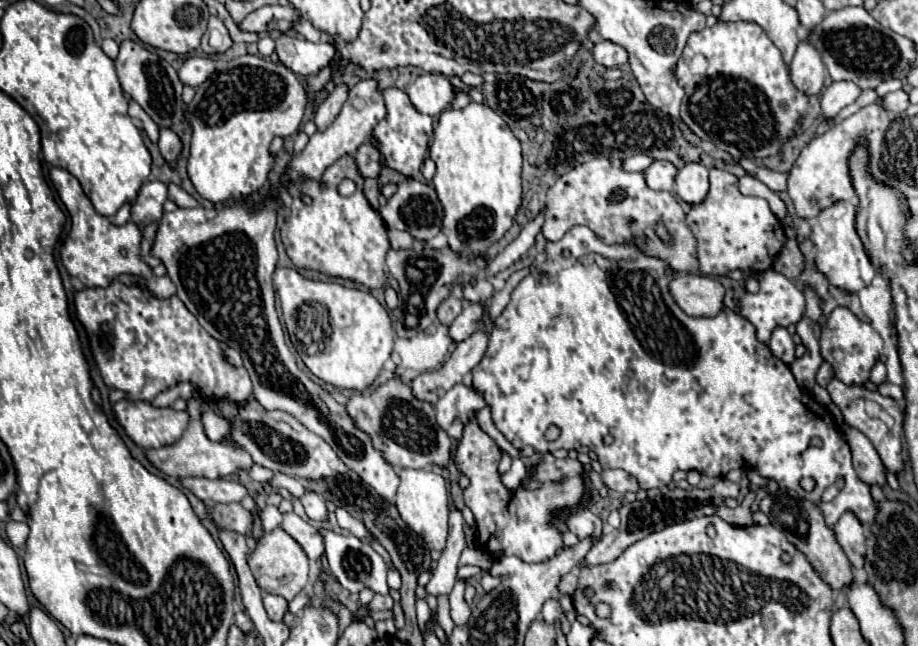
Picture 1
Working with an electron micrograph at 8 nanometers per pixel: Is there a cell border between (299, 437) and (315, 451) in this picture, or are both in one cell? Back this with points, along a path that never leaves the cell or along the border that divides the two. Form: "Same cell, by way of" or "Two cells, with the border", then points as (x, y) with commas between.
Same cell, by way of (309, 447)

